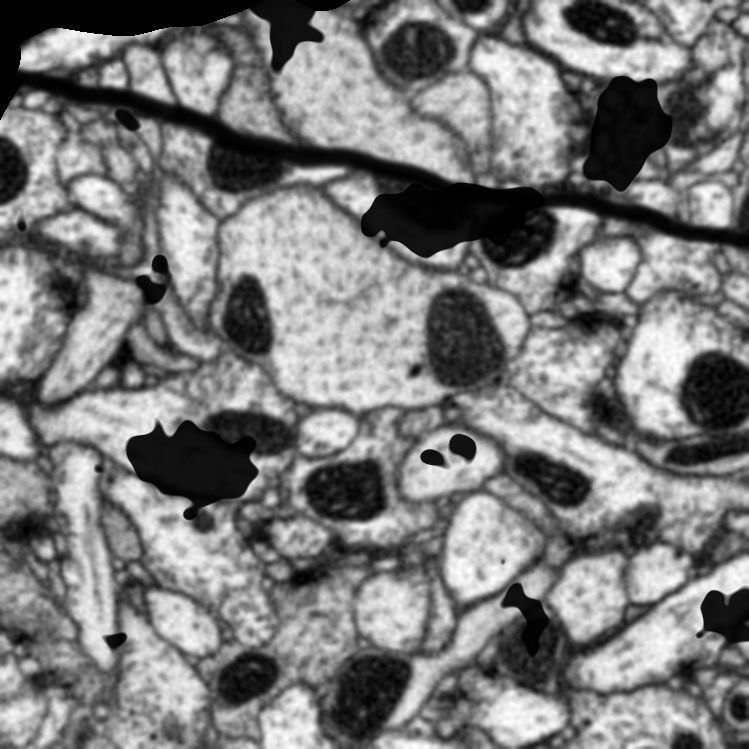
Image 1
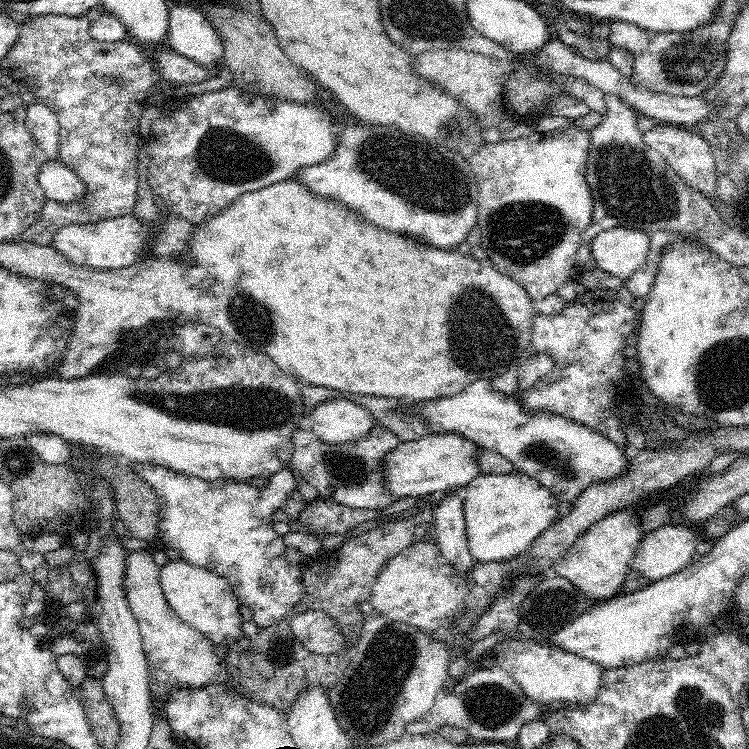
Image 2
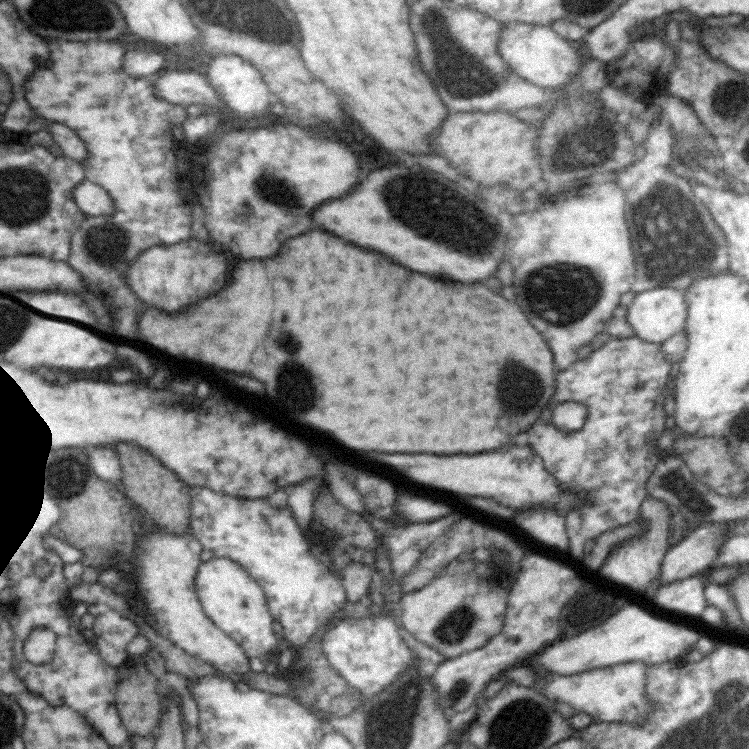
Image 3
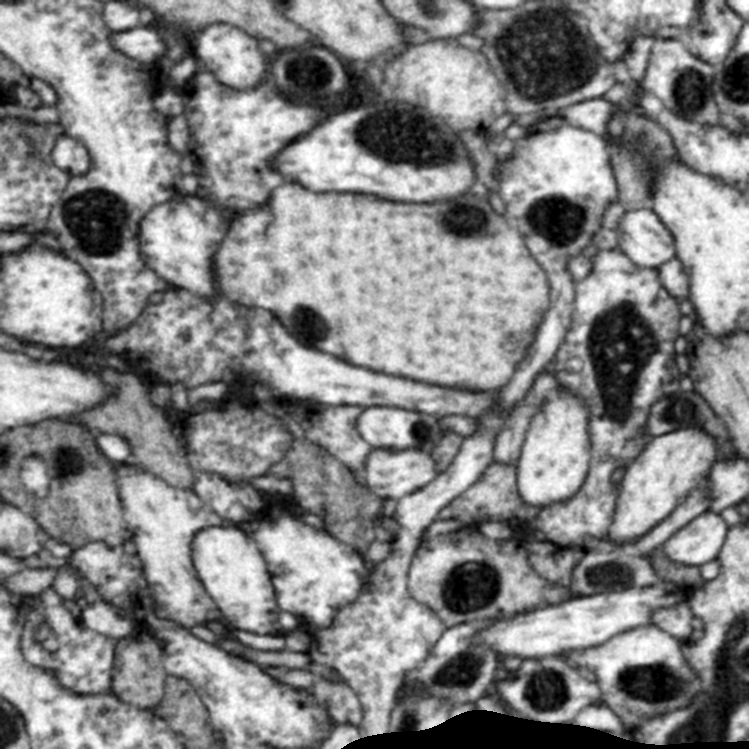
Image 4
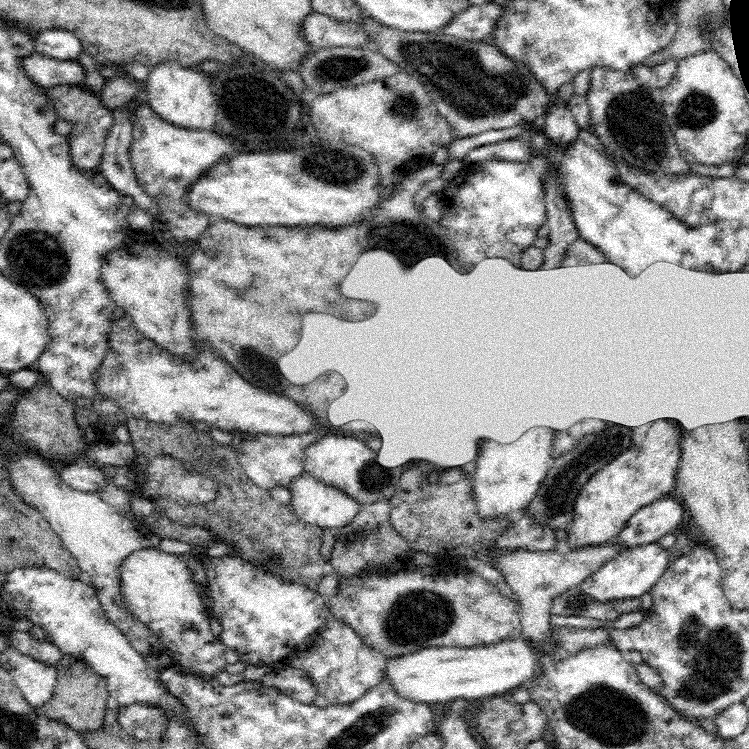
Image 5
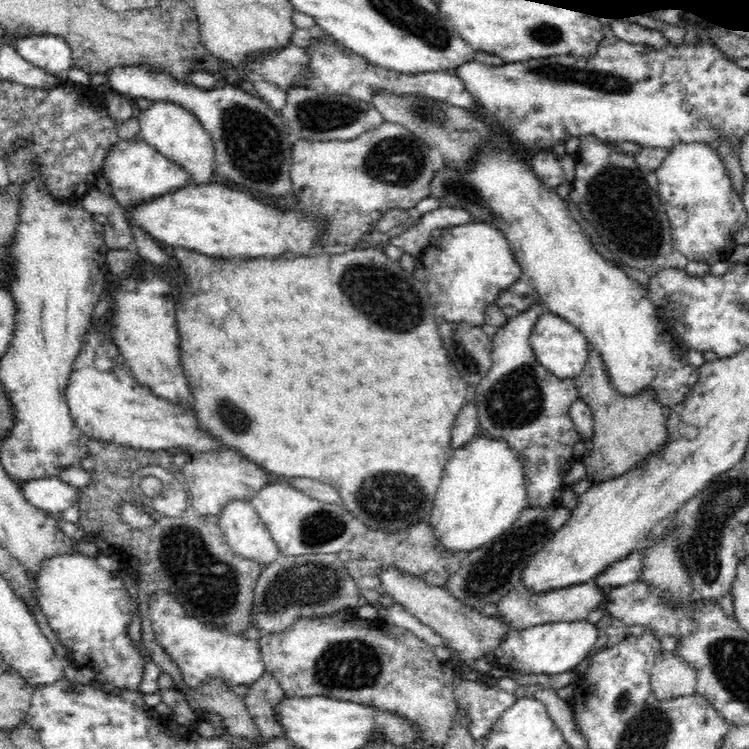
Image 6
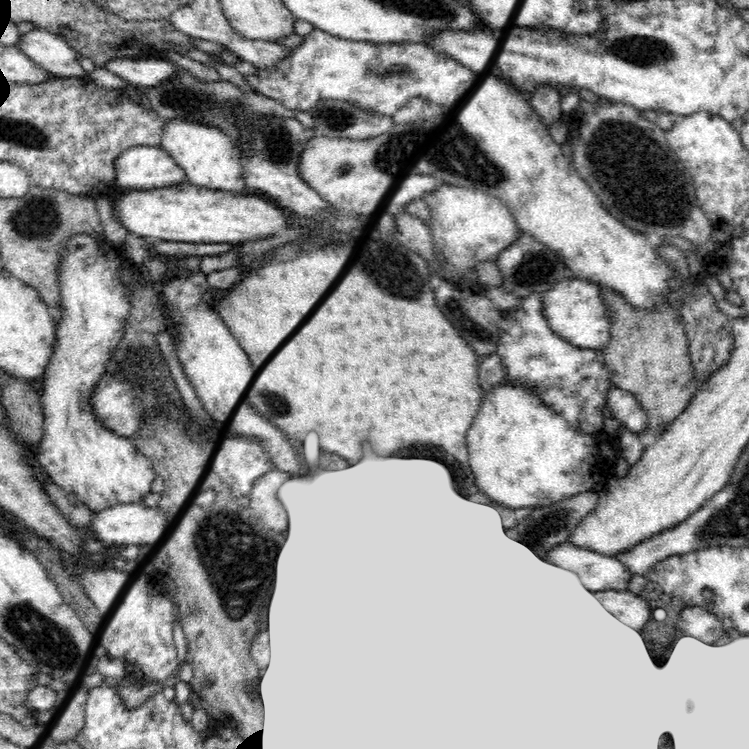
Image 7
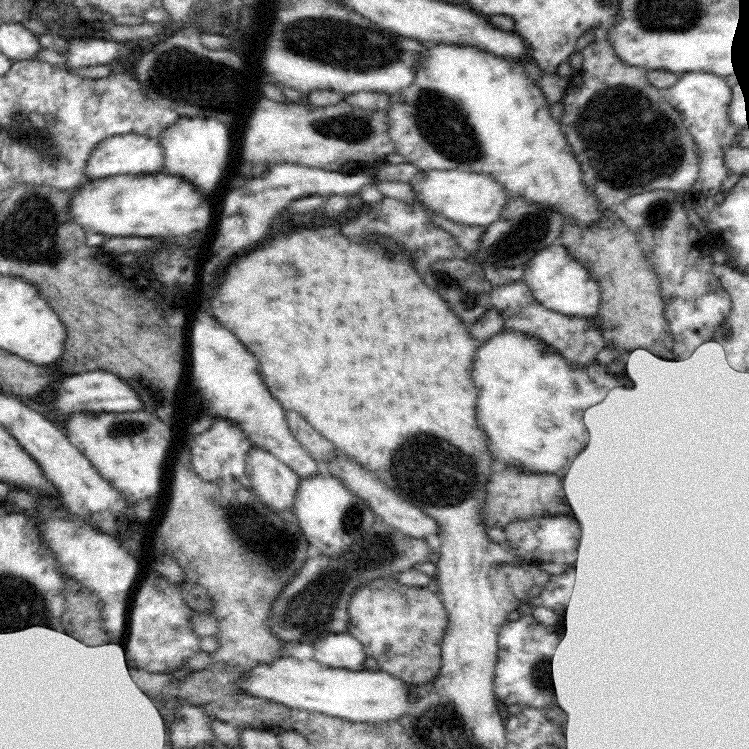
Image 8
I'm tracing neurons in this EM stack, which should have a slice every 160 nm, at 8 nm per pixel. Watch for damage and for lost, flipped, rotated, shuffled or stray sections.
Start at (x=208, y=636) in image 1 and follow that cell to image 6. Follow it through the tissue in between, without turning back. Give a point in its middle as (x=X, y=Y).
(x=87, y=607)

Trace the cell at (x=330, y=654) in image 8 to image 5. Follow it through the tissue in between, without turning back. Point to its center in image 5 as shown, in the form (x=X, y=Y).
(x=264, y=618)

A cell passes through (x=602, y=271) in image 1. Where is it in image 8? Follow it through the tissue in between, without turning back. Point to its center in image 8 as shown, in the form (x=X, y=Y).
(x=555, y=279)

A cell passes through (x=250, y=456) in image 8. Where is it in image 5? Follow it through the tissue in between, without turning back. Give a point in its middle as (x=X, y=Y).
(x=317, y=504)

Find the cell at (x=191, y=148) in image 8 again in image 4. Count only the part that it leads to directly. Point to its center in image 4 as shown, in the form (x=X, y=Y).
(x=236, y=60)

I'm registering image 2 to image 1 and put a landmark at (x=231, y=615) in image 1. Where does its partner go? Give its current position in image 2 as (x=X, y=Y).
(x=256, y=592)

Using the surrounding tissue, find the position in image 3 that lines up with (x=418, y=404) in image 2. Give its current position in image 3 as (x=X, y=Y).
(x=453, y=457)

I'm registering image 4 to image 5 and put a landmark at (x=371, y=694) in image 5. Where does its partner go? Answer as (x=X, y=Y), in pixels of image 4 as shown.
(x=423, y=667)

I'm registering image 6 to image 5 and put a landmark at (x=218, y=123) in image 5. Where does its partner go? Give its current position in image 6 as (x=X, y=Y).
(x=211, y=149)

